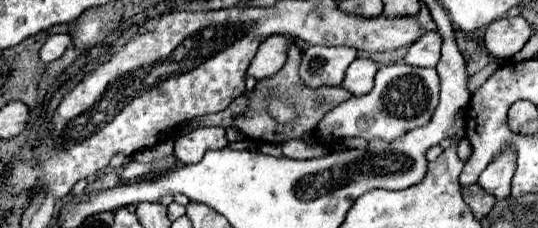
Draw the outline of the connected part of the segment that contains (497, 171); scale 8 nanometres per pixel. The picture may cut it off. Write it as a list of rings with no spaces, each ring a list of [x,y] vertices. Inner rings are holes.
[[[506,148],[504,152],[500,152],[496,156],[496,160],[492,160],[492,164],[488,164],[488,168],[480,174],[478,184],[494,194],[498,200],[506,198],[510,194],[510,182],[516,170],[516,150],[514,148]]]

